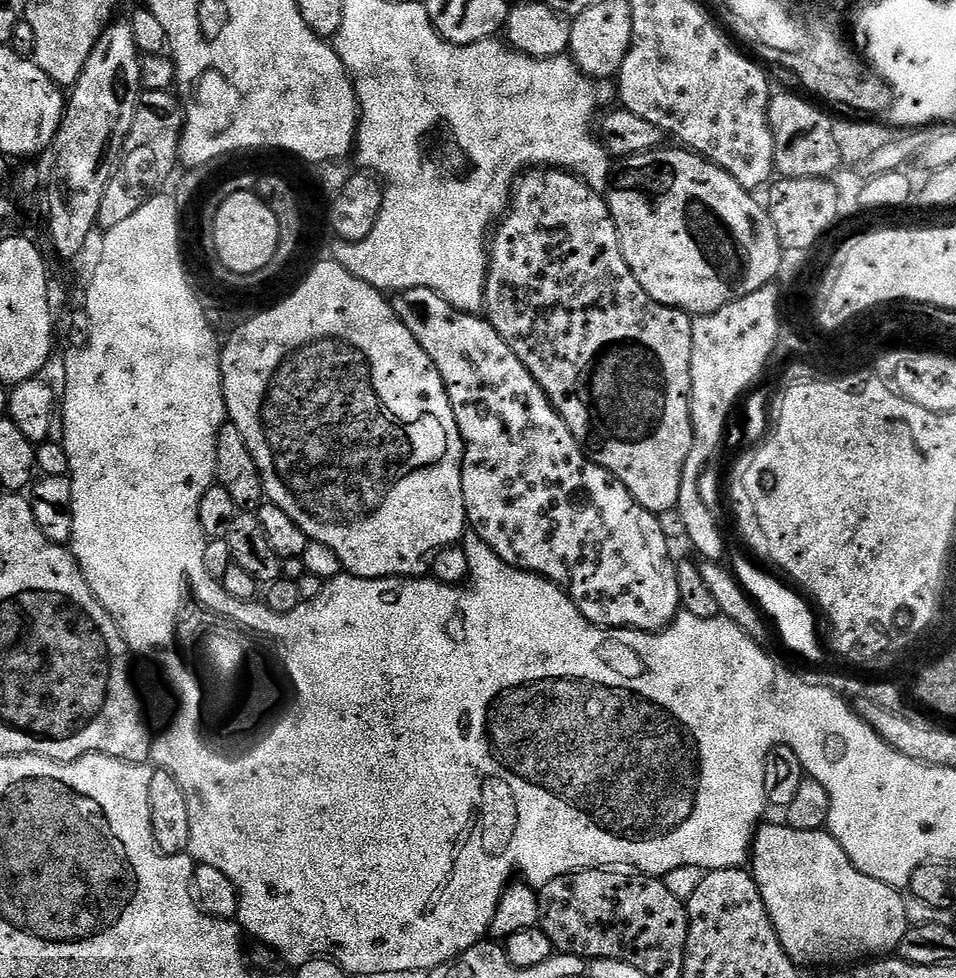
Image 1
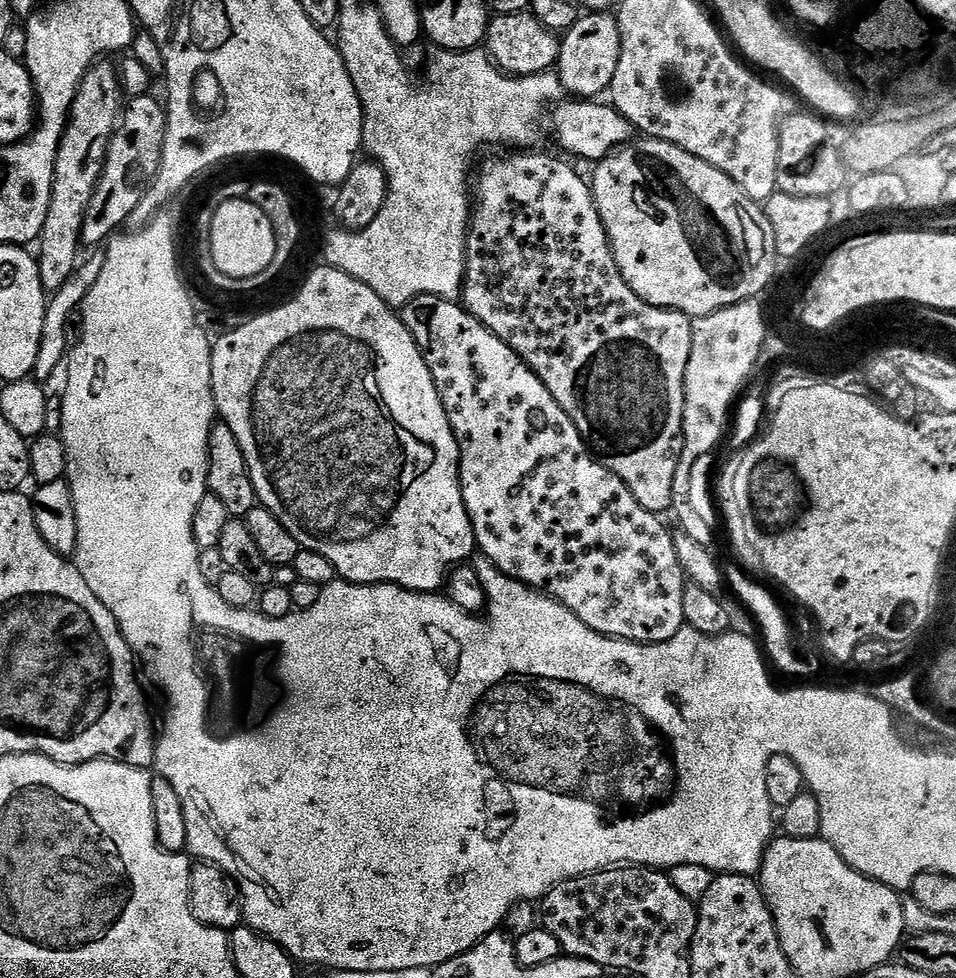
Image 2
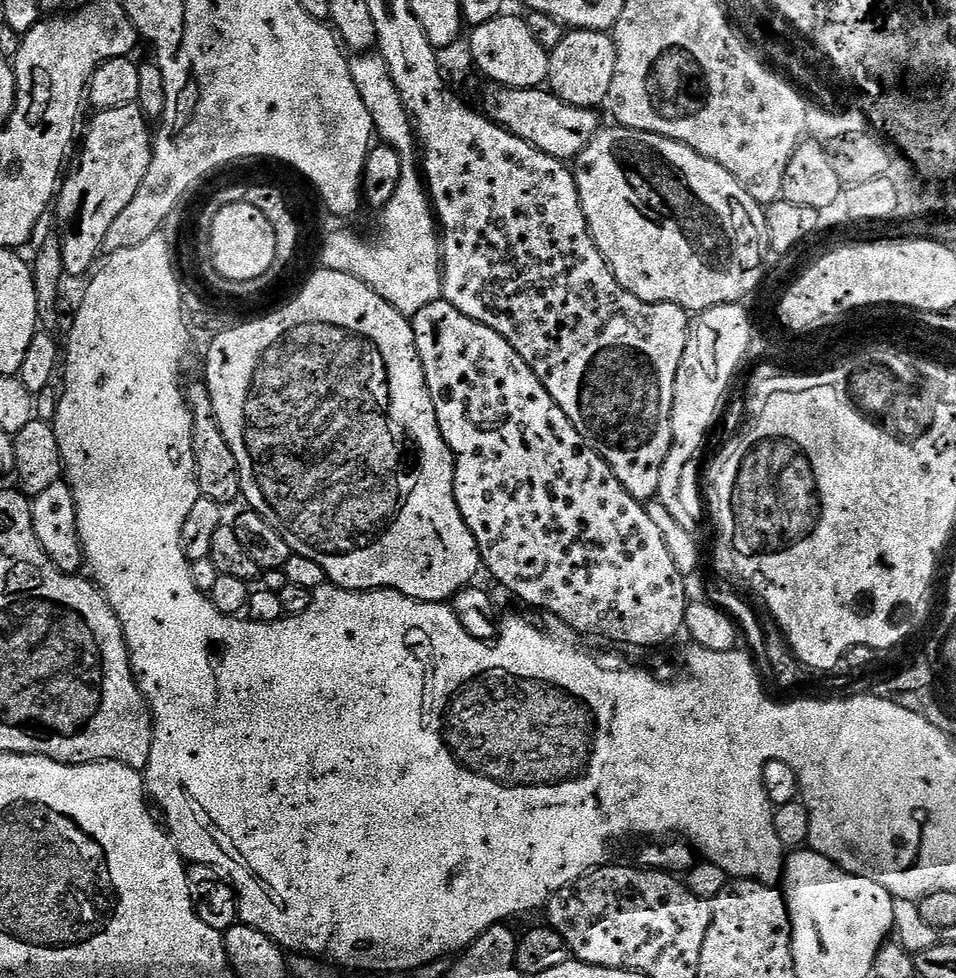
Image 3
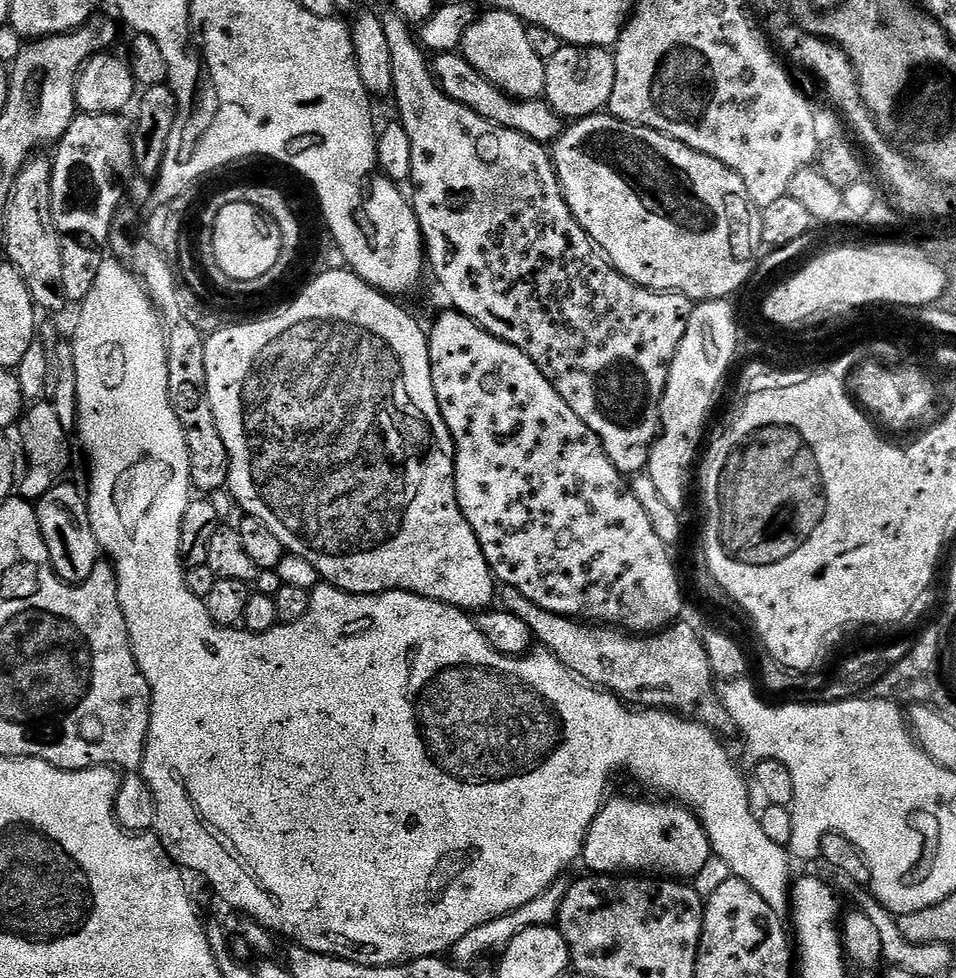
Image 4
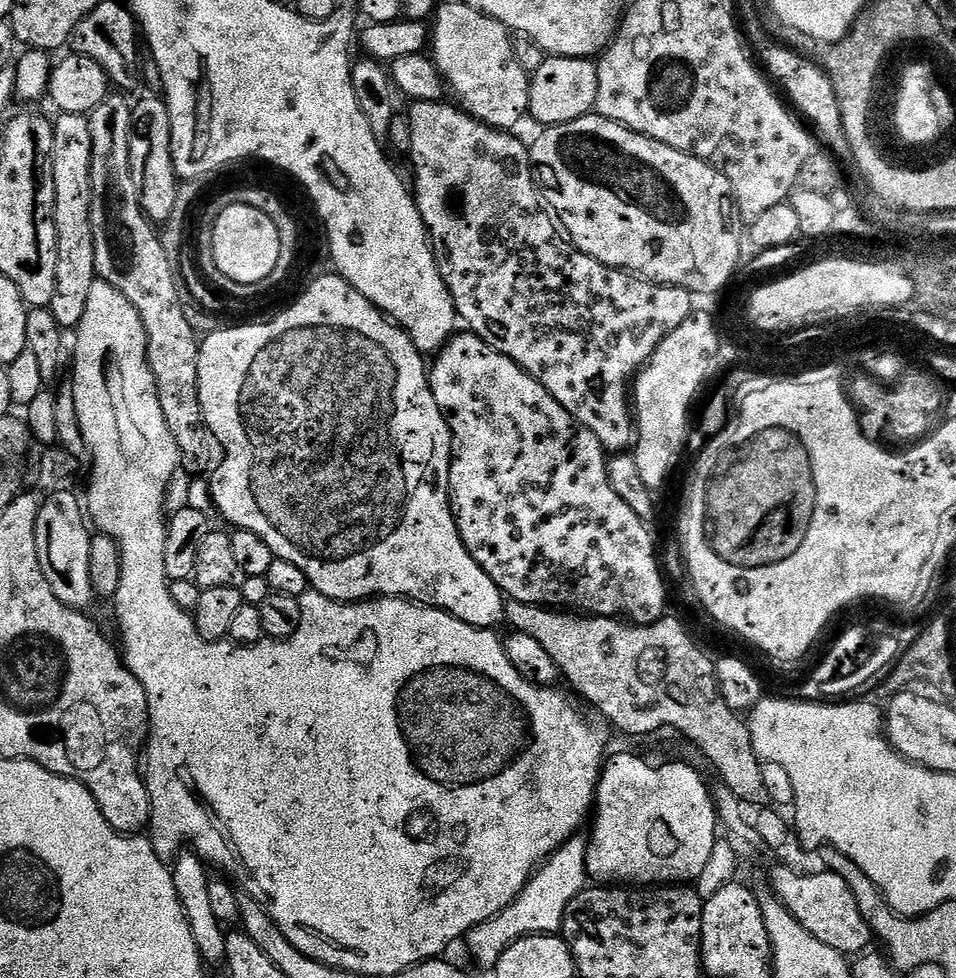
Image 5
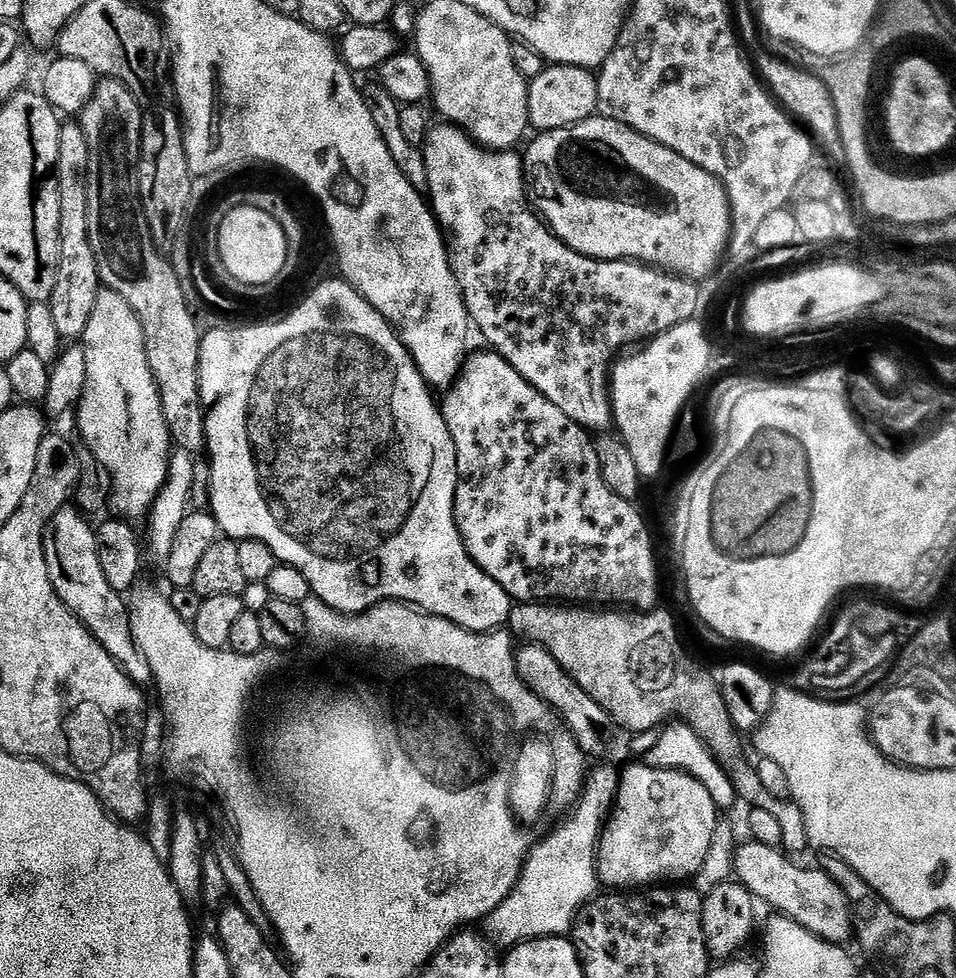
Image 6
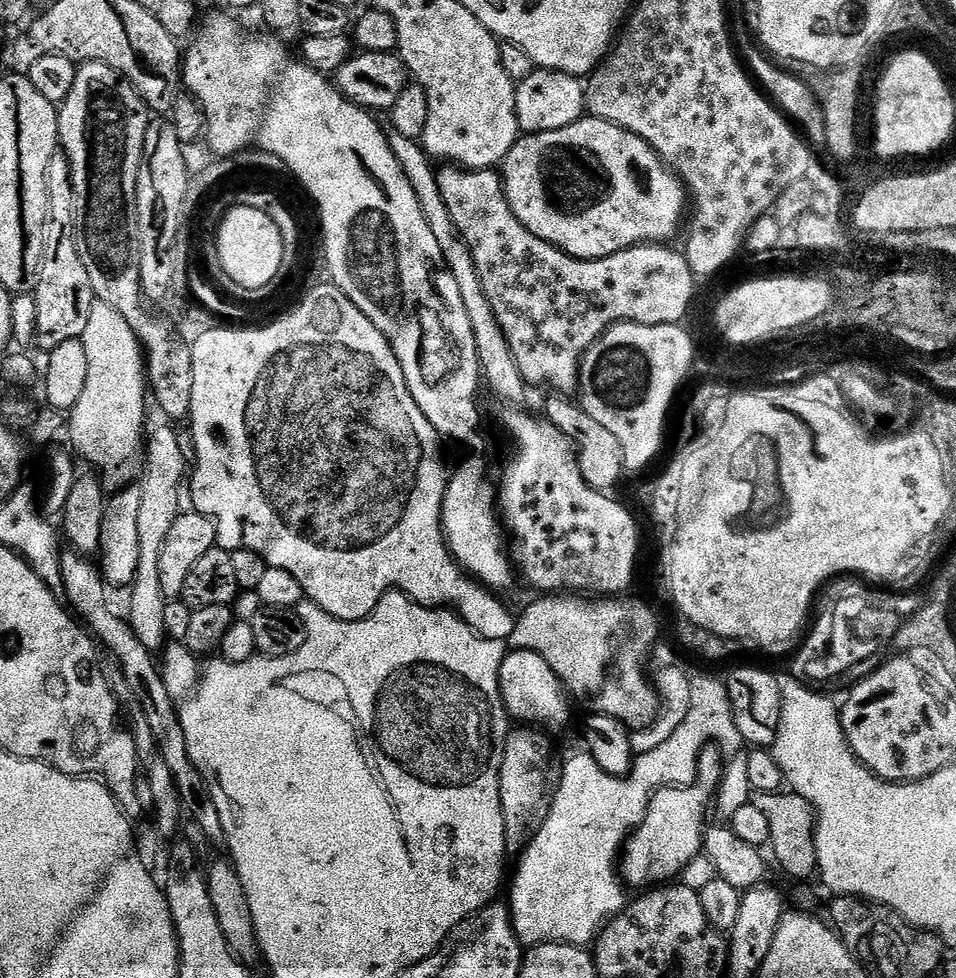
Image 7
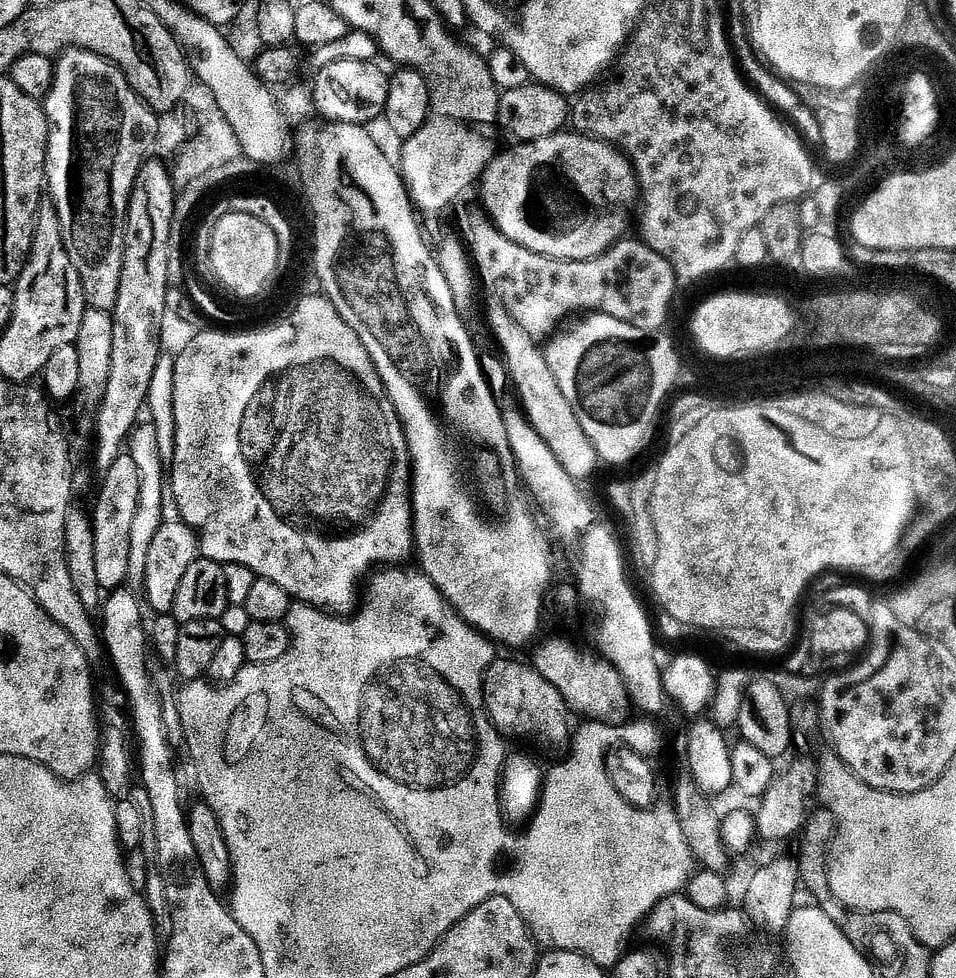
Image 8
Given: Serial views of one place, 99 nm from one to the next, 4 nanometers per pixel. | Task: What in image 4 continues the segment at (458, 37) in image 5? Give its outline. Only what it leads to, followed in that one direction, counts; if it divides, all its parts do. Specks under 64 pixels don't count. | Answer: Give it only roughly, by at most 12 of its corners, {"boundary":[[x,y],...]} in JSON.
{"boundary":[[488,10],[463,57],[505,95],[541,99],[546,61],[524,21]]}

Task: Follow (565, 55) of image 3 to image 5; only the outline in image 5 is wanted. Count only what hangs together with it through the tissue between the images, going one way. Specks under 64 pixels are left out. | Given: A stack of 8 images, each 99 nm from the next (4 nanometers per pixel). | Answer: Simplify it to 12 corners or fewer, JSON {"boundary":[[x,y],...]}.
{"boundary":[[548,56],[530,76],[531,119],[569,124],[598,98],[597,61]]}

